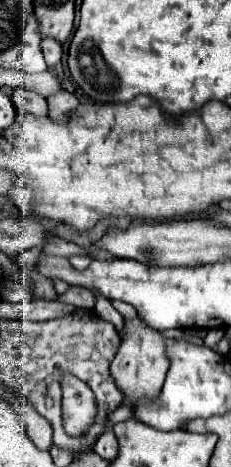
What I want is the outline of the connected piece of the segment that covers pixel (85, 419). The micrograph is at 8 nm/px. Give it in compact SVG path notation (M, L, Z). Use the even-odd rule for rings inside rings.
M63 374L63 426L69 436L81 436L95 424L97 402L91 388L75 378L73 374Z

